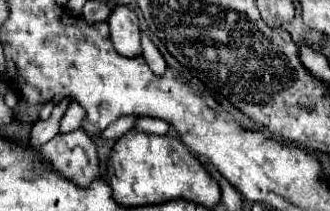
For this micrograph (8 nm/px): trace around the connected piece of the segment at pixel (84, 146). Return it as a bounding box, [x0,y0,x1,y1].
[39,128,101,188]

